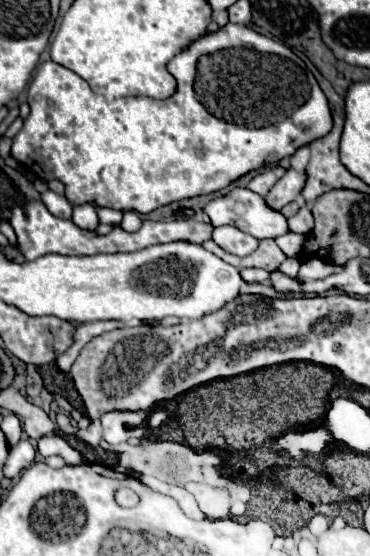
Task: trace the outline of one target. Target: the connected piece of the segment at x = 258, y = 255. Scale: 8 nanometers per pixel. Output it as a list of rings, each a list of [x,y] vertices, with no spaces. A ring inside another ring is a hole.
[[[205,240],[201,246],[203,246],[205,250],[209,250],[209,252],[213,252],[213,254],[217,254],[217,256],[223,258],[225,262],[237,266],[237,268],[253,266],[253,268],[263,268],[263,270],[275,272],[277,266],[287,258],[287,256],[279,250],[279,246],[277,246],[273,240],[261,240],[259,246],[257,246],[257,250],[251,252],[249,256],[243,256],[243,258],[231,256],[231,254],[227,254],[227,252],[223,252],[213,240]]]

